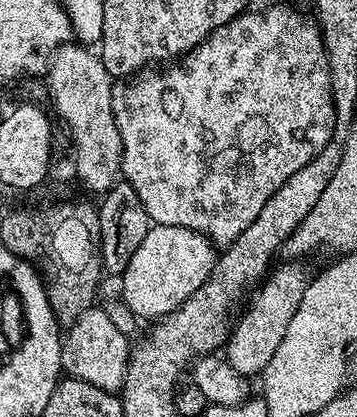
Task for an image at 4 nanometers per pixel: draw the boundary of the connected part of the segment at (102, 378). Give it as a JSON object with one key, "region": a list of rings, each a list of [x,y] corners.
{"region":[[[92,307],[80,315],[80,319],[73,321],[65,330],[62,338],[62,371],[66,377],[75,377],[84,383],[92,383],[92,387],[100,387],[104,391],[117,394],[122,388],[122,381],[126,378],[126,368],[130,362],[131,342],[126,342],[122,329],[99,307]]]}

